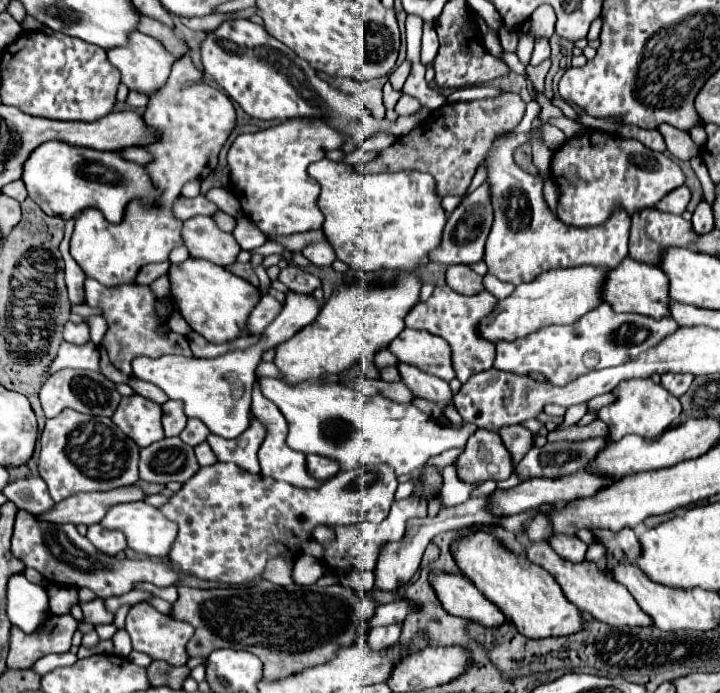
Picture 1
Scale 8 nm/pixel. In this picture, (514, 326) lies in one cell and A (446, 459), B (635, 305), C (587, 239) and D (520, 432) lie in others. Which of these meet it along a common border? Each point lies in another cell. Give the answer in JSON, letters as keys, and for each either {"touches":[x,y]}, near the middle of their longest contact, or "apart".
{"A":"apart","B":{"touches":[602,286]},"C":{"touches":[563,267]},"D":"apart"}

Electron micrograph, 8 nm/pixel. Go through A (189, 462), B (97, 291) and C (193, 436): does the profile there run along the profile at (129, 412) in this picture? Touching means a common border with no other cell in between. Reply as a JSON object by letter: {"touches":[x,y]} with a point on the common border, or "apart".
{"A":{"touches":[152,443]},"B":{"touches":[148,398]},"C":"apart"}

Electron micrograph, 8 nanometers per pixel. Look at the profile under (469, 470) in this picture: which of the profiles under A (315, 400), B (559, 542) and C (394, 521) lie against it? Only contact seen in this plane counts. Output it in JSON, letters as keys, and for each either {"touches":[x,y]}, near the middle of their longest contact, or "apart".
{"A":{"touches":[469,438]},"B":"apart","C":"apart"}

